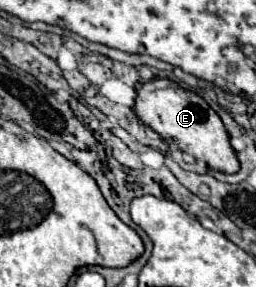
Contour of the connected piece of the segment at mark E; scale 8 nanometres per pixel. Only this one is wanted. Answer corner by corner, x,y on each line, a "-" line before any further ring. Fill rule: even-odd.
154,78
142,82
136,90
134,112
146,126
156,130
162,138
174,140
182,152
192,154
196,160
206,162
210,168
220,170
224,174
234,174
240,168
220,116
206,104
202,96
180,88
176,82
168,78

